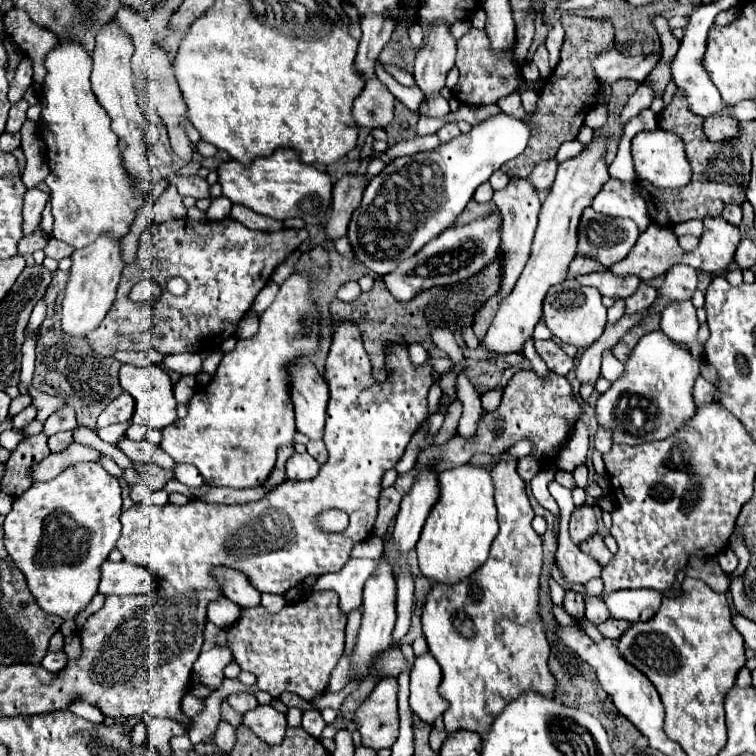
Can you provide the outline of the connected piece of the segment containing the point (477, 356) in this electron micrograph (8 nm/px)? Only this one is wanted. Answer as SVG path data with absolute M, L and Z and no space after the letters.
M598 139L598 141L592 141L592 145L588 145L578 157L564 161L558 167L554 185L540 207L538 229L532 243L532 255L516 287L508 295L508 301L502 301L502 305L498 307L498 313L486 333L484 343L478 349L471 350L465 347L462 349L463 356L478 361L490 361L493 354L505 355L522 351L524 341L532 335L536 323L542 317L542 303L548 289L566 279L568 263L574 259L574 253L576 253L576 225L578 225L580 213L584 211L584 207L592 205L592 199L610 179L608 167L604 163L604 155L606 155L604 139Z

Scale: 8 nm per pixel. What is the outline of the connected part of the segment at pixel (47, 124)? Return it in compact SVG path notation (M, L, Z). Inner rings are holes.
M58 35L58 45L46 53L44 67L44 109L40 113L40 127L44 131L50 169L46 185L52 189L52 237L76 249L92 243L104 231L122 239L130 231L138 209L150 201L150 195L138 197L132 189L132 181L128 181L128 173L122 173L118 137L110 129L108 113L104 113L90 89L92 57L76 37Z

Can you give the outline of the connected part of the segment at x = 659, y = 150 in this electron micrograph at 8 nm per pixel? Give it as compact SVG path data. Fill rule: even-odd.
M652 129L652 131L642 131L632 139L632 157L634 157L634 169L638 179L646 179L652 185L666 189L666 187L680 187L688 183L690 169L684 153L684 141L666 129Z

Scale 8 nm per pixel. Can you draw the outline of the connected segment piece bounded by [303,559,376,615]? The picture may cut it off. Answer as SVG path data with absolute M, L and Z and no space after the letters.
M350 559L340 571L320 575L316 585L312 589L308 589L303 598L310 597L312 593L320 591L320 589L332 589L340 597L342 613L348 615L352 609L360 607L362 587L374 571L376 571L376 561L374 559Z

